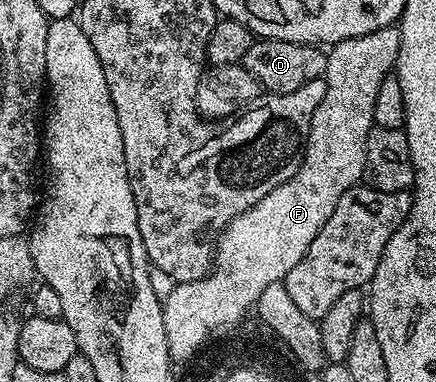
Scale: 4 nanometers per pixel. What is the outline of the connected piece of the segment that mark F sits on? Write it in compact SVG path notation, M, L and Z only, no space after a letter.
M393 25L383 27L374 33L366 33L362 37L347 39L335 44L328 51L328 64L324 74L326 97L322 97L322 105L314 109L314 117L310 121L308 143L304 147L304 160L300 162L298 173L290 177L278 189L266 193L258 205L246 209L238 217L234 217L219 232L214 244L214 266L208 274L198 281L177 283L173 292L162 299L164 305L164 322L168 327L169 343L177 358L192 354L205 332L215 329L218 325L229 323L245 310L248 303L259 300L259 294L266 285L284 280L306 257L314 237L330 221L330 213L334 213L334 205L338 205L338 197L352 187L357 186L364 179L364 162L366 161L366 141L374 126L374 101L378 101L378 85L387 75L393 74L400 48L400 28Z

